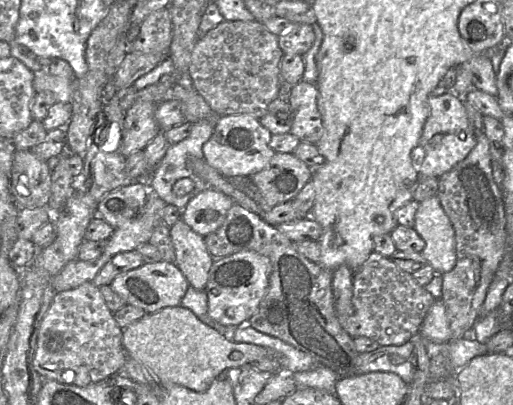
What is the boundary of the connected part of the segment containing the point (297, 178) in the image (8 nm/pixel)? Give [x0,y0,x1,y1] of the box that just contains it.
[248,153,313,211]

